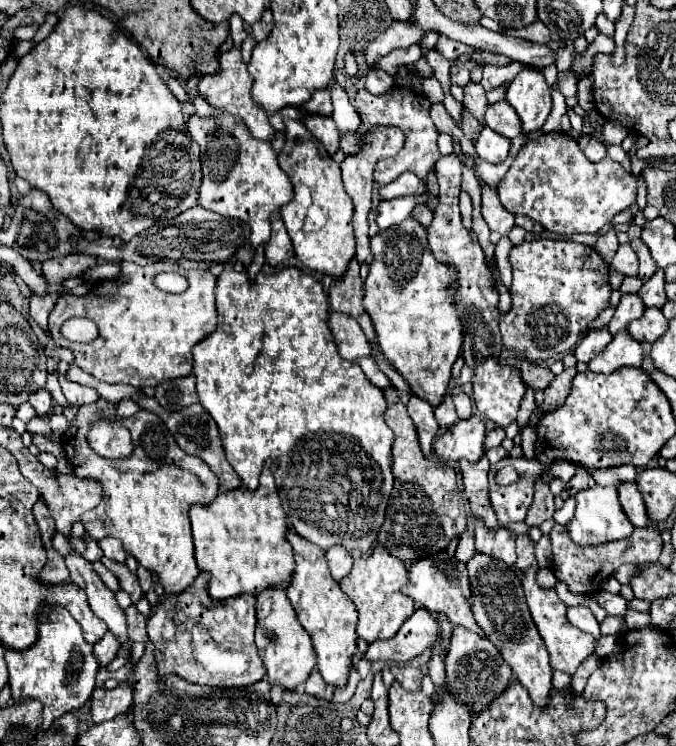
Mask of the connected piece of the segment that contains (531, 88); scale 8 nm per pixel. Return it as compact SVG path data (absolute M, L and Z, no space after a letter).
M531 66L515 76L507 88L505 100L511 102L519 114L525 134L541 130L551 112L551 88L543 74Z

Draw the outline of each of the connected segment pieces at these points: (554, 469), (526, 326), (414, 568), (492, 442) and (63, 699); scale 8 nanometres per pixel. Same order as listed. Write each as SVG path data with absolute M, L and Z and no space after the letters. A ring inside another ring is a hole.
M555 462L551 468L549 468L549 474L553 478L561 478L563 482L569 480L569 476L573 476L573 470L571 470L571 464L565 464L565 462Z
M531 238L521 246L513 246L509 260L513 264L513 286L509 290L513 306L511 312L501 318L499 328L503 346L523 354L531 362L539 362L571 350L579 342L587 324L609 306L609 264L593 248L589 248L587 254L587 246L571 240Z
M439 552L429 558L415 560L409 568L409 584L403 586L401 592L409 596L415 604L427 608L429 612L445 616L451 624L465 626L467 630L481 634L481 628L477 626L471 610L471 588L467 568L457 558L449 558L445 552Z
M493 428L491 432L487 432L487 436L485 436L485 448L493 448L493 446L501 446L501 442L503 442L503 438L505 438L505 430L503 428Z
M45 606L45 610L39 616L39 638L31 646L31 650L7 650L5 660L9 666L9 686L11 686L11 696L15 702L23 700L39 700L43 704L43 728L47 730L55 718L61 718L67 712L79 710L93 694L95 688L95 674L99 670L99 664L93 656L93 646L85 642L81 628L77 626L75 618L61 606Z

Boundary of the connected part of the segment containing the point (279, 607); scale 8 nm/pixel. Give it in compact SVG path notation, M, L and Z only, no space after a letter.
M281 588L263 590L257 596L255 644L257 644L259 656L265 664L269 682L273 686L281 686L283 690L297 690L309 678L309 674L313 672L313 668L317 664L311 638L299 624L297 614L293 612L293 606L289 604L287 594Z

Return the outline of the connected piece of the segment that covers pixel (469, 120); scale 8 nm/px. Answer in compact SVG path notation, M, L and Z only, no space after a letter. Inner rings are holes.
M463 112L463 122L459 124L461 126L461 130L465 132L465 136L467 138L477 138L479 136L479 132L481 132L481 124L471 116L471 114L467 114L467 112Z

